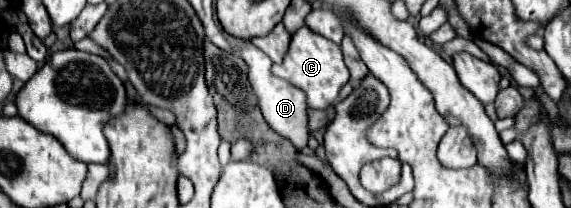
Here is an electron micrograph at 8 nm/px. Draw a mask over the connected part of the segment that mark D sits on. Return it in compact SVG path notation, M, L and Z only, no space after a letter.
M252 43L246 45L242 51L240 51L240 57L248 63L250 67L250 83L258 95L258 103L260 103L260 109L262 109L262 115L264 119L268 121L268 125L280 133L282 137L290 139L294 143L296 149L302 149L306 147L310 136L310 129L308 129L308 105L306 105L306 93L290 83L286 83L284 79L272 75L270 67L272 67L272 61L268 59L266 53L258 51L258 47L254 47Z

